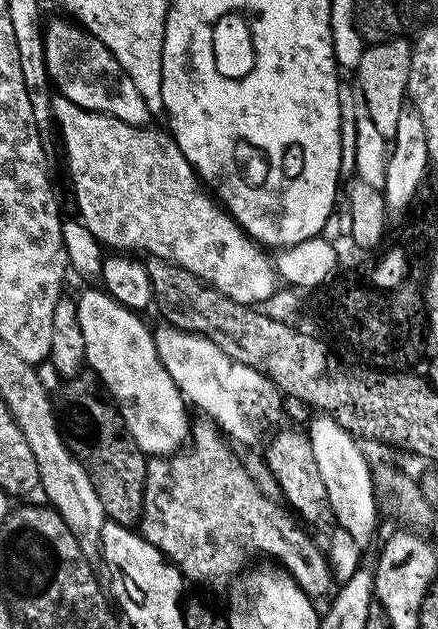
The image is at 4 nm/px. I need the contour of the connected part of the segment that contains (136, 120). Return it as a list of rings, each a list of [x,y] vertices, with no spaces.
[[[54,18],[44,26],[43,55],[46,57],[47,76],[53,89],[80,108],[97,114],[112,115],[133,126],[147,127],[151,123],[149,120],[152,112],[144,104],[140,92],[133,87],[128,74],[120,68],[110,49],[81,25],[62,18]]]

